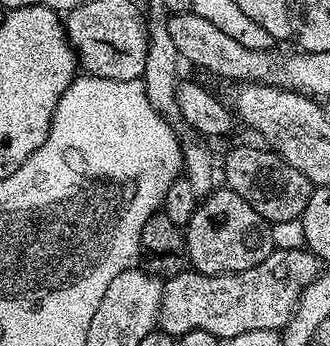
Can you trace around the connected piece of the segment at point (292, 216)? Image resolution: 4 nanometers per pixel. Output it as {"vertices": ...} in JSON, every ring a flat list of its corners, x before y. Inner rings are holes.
{"vertices":[[235,148,224,160,221,160,221,176,223,180,227,179,224,180,226,187,241,194,241,198,245,198,245,202,249,202,249,206,253,206,253,210,257,210,257,214,261,214,261,218,265,218,270,225,300,219,309,206,309,198,313,195,311,180,305,178,301,170,293,170,293,166,289,166,289,162,279,157,278,152,262,151,258,152,255,148]]}

